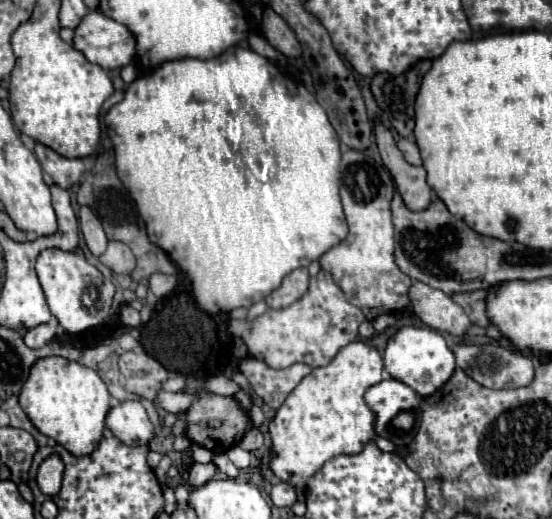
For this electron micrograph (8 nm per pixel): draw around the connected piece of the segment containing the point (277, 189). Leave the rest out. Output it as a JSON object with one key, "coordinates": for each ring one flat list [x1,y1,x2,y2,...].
{"coordinates":[[234,46,232,50,226,50,224,54,212,60,184,58,184,60,166,62,160,68,152,70,150,74,136,78,126,90,124,100,106,114,106,126,114,142,116,172,122,184,128,188,132,200,136,202,138,214,146,224,150,242,166,250,172,262,186,272,186,276,192,282,192,294,196,304,210,316,218,312,230,312,232,308,238,306,248,308,252,306,250,302,264,300,270,292,274,292,282,284,282,278,288,276,288,272,302,266,304,268,310,266,310,262,318,260,324,252,328,252,328,248,340,244,340,240,344,240,344,236,348,234,348,224,338,194,340,142,336,138,336,130,332,128,324,108,316,102,314,94,304,90,302,96,302,92,298,92,274,64,270,64,264,56,248,48]]}

